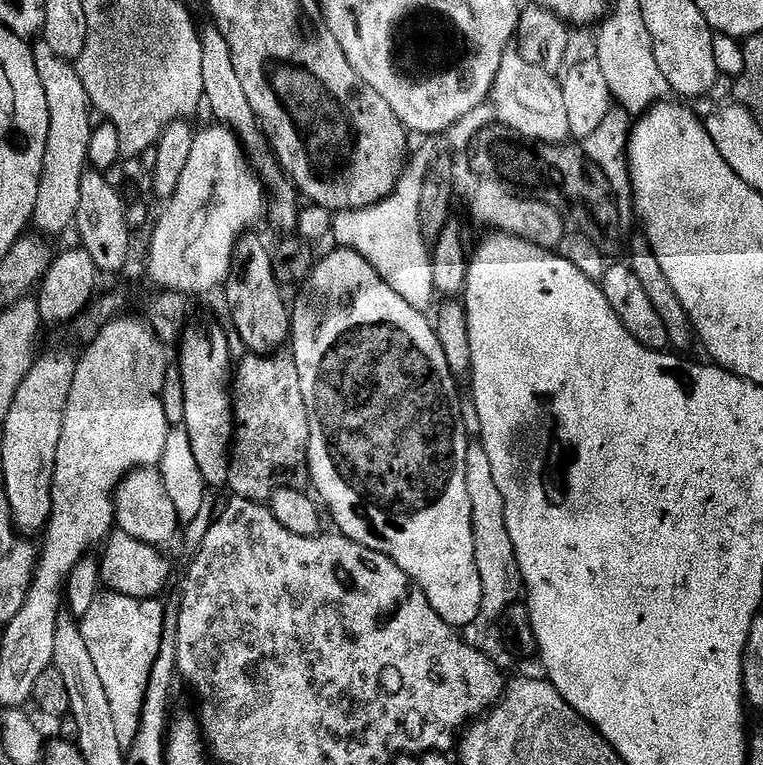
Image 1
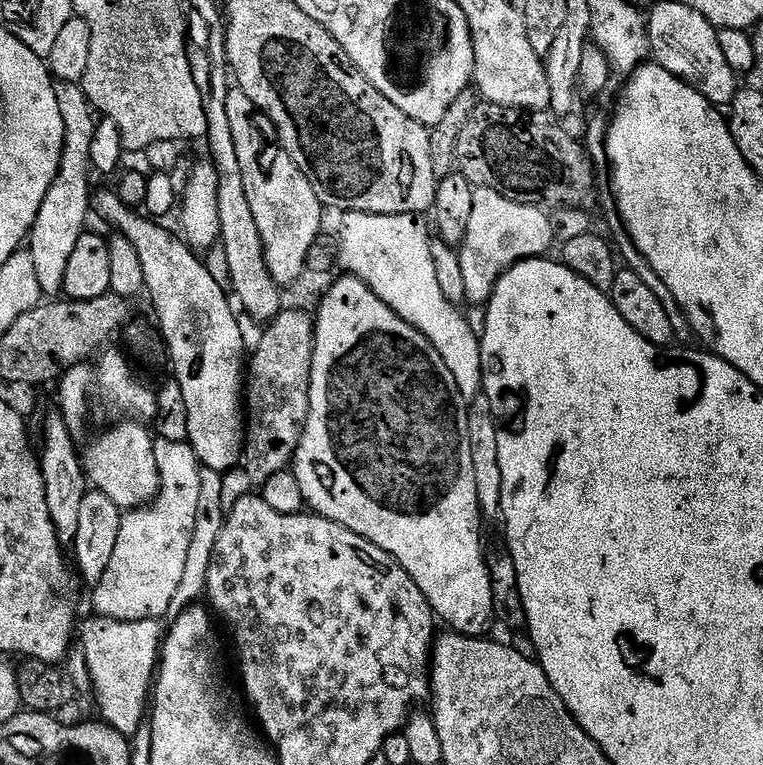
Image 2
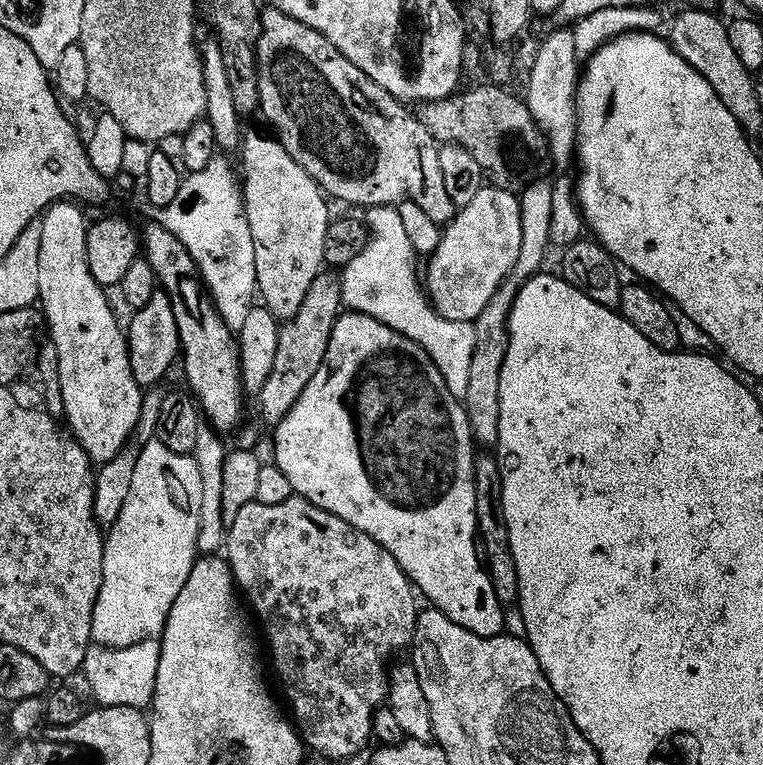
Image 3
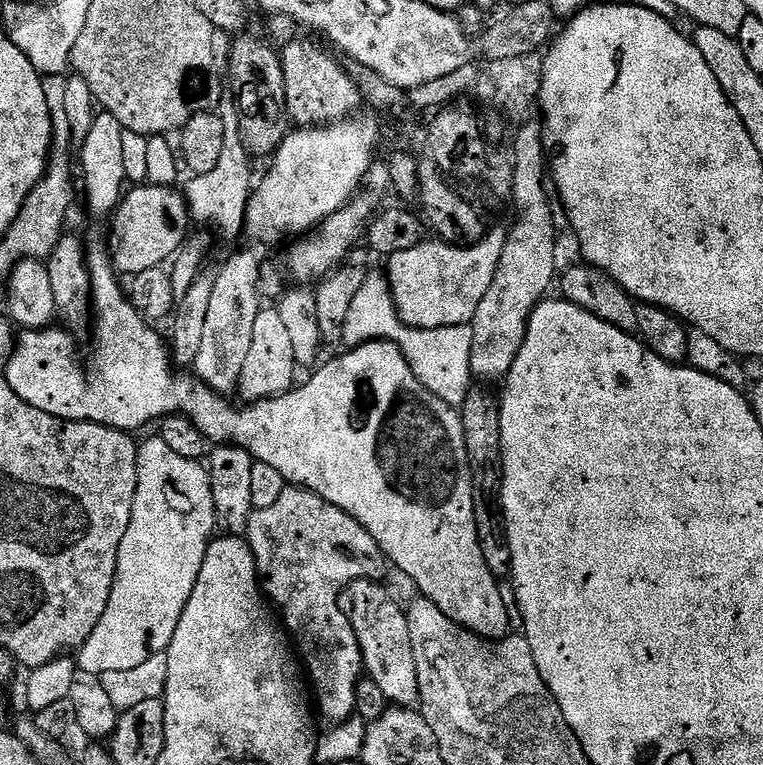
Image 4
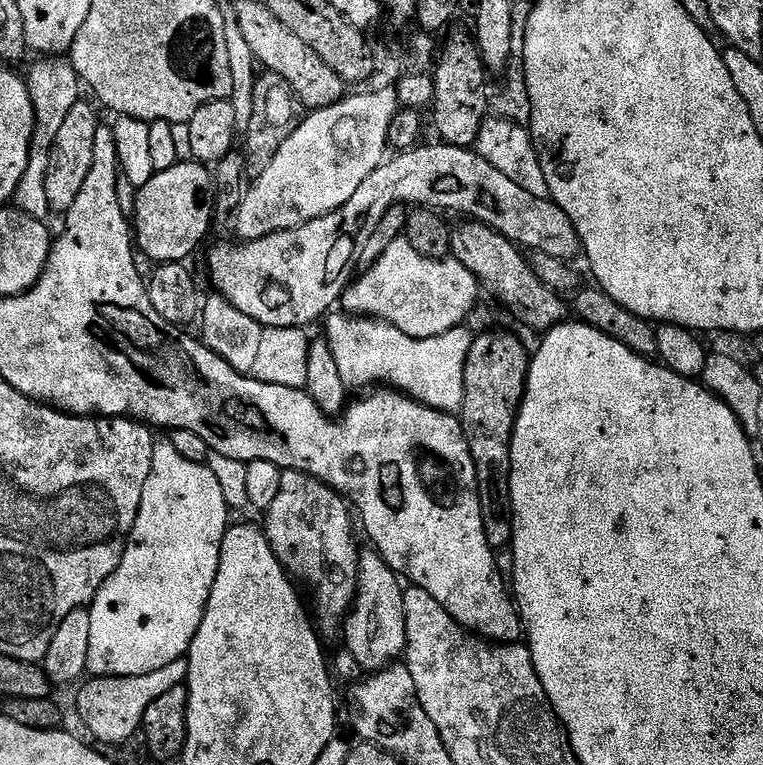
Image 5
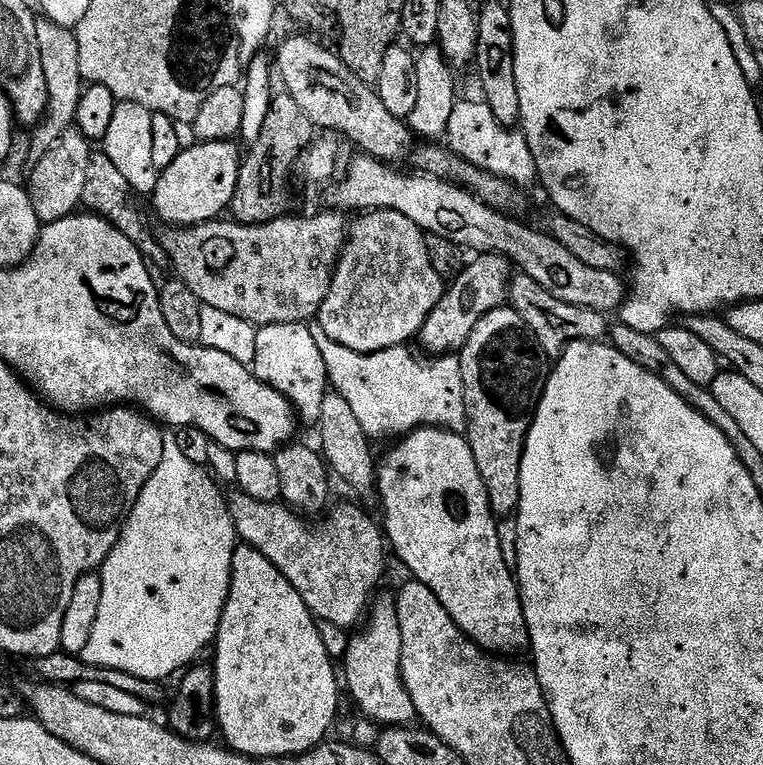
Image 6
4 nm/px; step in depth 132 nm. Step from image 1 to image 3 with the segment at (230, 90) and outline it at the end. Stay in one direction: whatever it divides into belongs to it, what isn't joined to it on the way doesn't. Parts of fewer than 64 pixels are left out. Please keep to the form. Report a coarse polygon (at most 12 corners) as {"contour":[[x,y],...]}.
{"contour":[[275,135],[238,156],[258,296],[278,321],[325,267],[322,189]]}

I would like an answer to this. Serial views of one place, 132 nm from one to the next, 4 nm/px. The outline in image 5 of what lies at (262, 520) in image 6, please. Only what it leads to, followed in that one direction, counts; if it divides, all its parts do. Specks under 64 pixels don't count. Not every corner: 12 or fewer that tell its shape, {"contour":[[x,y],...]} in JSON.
{"contour":[[375,550],[360,553],[343,647],[365,673],[405,655],[405,589]]}

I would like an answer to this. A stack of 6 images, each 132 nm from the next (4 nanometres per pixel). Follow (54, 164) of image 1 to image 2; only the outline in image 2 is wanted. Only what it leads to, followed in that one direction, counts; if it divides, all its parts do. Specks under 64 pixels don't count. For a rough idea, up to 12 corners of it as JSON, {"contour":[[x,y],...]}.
{"contour":[[57,83],[64,157],[26,250],[38,286],[63,289],[90,217],[98,123],[80,84]]}

